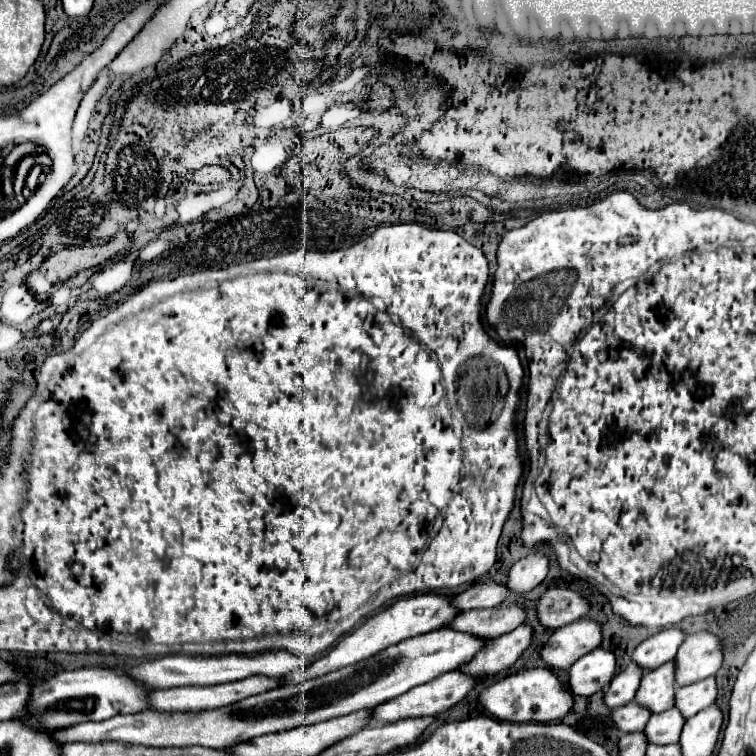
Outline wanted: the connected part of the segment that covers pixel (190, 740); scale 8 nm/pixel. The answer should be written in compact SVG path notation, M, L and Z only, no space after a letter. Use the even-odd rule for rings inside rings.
M434 630L416 638L408 638L400 644L394 644L386 650L382 650L380 654L340 668L336 672L330 672L326 676L314 678L314 680L306 680L298 686L282 686L282 688L274 688L250 698L244 698L232 706L224 706L218 710L204 710L204 712L176 712L176 714L162 714L162 712L152 712L152 710L144 710L144 712L136 712L136 714L126 714L126 716L114 716L102 722L84 722L84 724L76 724L72 728L62 728L56 732L50 732L50 738L58 744L70 744L70 742L120 742L120 744L132 744L132 746L208 746L208 748L226 748L230 744L238 744L256 736L264 736L264 734L272 734L272 732L284 732L284 730L292 730L304 724L318 724L336 716L346 716L364 708L374 708L394 696L400 696L404 692L408 692L410 688L418 686L418 684L426 684L430 680L434 680L440 674L452 672L456 670L460 664L472 660L472 656L484 646L484 640L464 634L464 632L456 632L456 630Z

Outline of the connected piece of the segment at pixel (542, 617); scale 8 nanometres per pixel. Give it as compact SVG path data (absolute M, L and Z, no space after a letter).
M552 588L536 600L536 614L544 628L560 628L588 612L588 602L574 590Z

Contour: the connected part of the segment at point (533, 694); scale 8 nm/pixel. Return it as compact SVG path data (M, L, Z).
M528 668L518 674L508 674L498 682L484 688L478 696L478 704L494 718L504 722L552 722L568 714L574 696L562 686L550 668Z

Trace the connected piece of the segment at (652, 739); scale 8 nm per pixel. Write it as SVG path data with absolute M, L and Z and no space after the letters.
M670 708L666 712L652 714L644 728L644 734L646 734L648 744L660 744L660 746L676 744L680 738L682 726L684 726L682 714L676 708Z

